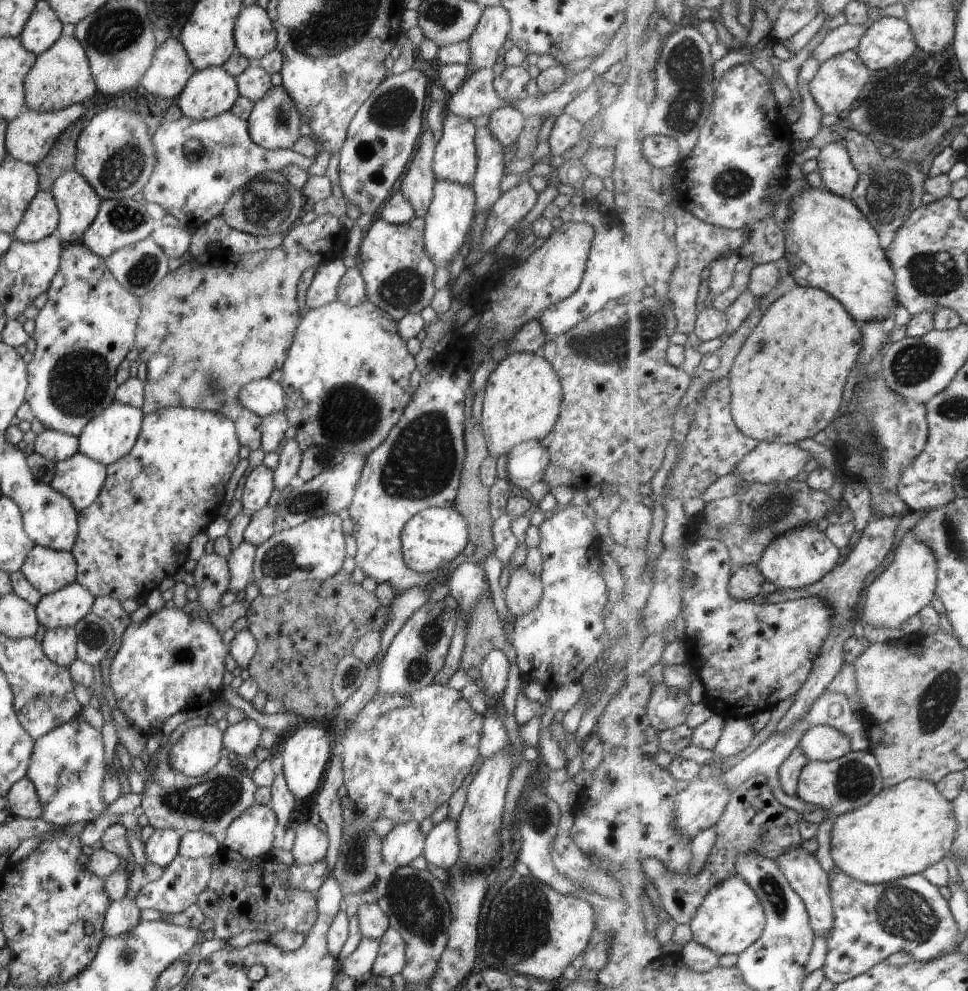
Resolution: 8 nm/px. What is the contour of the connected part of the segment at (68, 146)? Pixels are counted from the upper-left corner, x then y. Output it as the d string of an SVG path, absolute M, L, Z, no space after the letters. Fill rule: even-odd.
M86 115L69 123L55 139L47 154L34 165L38 174L39 190L49 191L53 181L61 173L74 168L76 140L88 118Z

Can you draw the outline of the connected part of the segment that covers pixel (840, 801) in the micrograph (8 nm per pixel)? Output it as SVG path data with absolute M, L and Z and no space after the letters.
M851 751L836 761L809 761L800 774L798 796L834 817L867 806L887 788L878 758L871 751Z

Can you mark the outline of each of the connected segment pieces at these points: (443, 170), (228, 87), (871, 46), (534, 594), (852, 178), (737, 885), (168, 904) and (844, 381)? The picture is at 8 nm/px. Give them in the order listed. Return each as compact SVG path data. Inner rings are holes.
M445 112L442 134L432 156L432 171L436 179L471 186L476 171L474 121Z
M219 65L191 74L176 105L186 117L202 121L228 111L237 97L235 77Z
M881 17L867 29L857 51L871 72L884 73L907 62L917 47L910 23L896 17Z
M525 566L511 571L507 585L503 589L503 598L508 613L513 618L527 614L541 598L542 584L540 577L530 574Z
M827 143L819 150L817 172L827 190L849 199L858 185L860 172L846 146Z
M735 874L710 890L691 921L690 928L693 939L719 956L740 955L763 936L766 929L766 910L751 885L741 875Z
M175 856L171 862L162 868L162 874L152 882L143 882L133 898L139 909L152 908L160 913L175 914L185 910L187 906L196 902L197 895L207 884L212 869L212 857L196 859Z
M798 285L774 301L747 339L730 372L731 414L739 430L758 441L782 445L793 445L825 430L844 409L849 396L850 374L863 347L859 328L838 298L817 287Z

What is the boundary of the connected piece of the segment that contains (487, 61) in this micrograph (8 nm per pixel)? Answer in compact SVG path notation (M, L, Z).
M499 4L484 7L473 32L466 40L469 47L469 67L482 69L491 67L497 60L497 50L501 48L510 27L508 12Z

